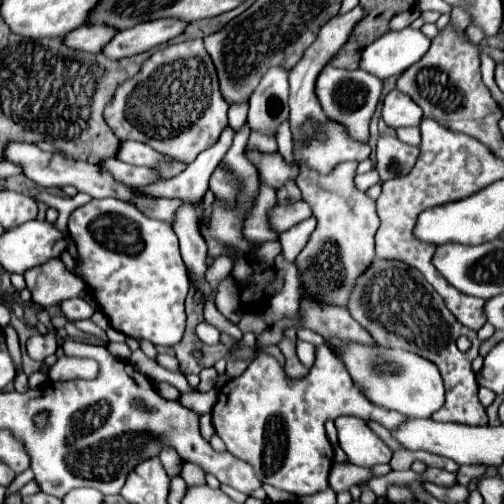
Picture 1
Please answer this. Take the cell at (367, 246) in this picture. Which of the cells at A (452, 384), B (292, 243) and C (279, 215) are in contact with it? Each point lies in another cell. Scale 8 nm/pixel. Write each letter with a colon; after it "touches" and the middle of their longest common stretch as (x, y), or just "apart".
A: touches (356, 279)
B: touches (308, 239)
C: touches (308, 205)

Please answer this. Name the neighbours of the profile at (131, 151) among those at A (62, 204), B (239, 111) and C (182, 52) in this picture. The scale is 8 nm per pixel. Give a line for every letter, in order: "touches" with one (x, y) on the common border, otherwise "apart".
A: apart
B: apart
C: touches (150, 146)

